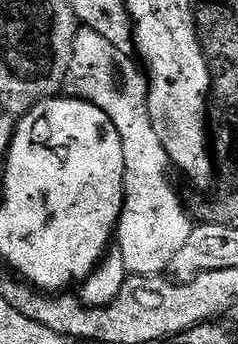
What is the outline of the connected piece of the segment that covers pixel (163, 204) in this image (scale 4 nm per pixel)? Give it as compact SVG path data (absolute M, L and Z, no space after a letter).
M77 28L74 35L74 51L70 55L70 63L68 64L68 76L66 78L66 89L69 89L73 98L81 101L88 101L91 105L98 106L102 111L106 111L106 115L114 123L114 127L118 131L118 135L122 139L122 151L124 152L124 210L120 212L120 224L114 234L118 247L122 251L122 263L126 263L129 274L133 277L155 277L163 274L169 268L174 259L174 255L178 255L178 251L182 251L182 247L186 247L186 239L190 239L190 231L194 227L193 218L184 210L184 205L180 202L180 197L176 194L176 189L172 186L172 181L168 178L168 169L170 170L170 162L166 155L166 147L162 147L162 142L158 139L158 134L154 132L154 123L150 119L150 111L148 110L148 95L150 92L150 82L143 72L138 68L137 62L127 57L127 52L122 51L121 46L109 43L106 39L102 39L102 35L98 35L98 31Z

